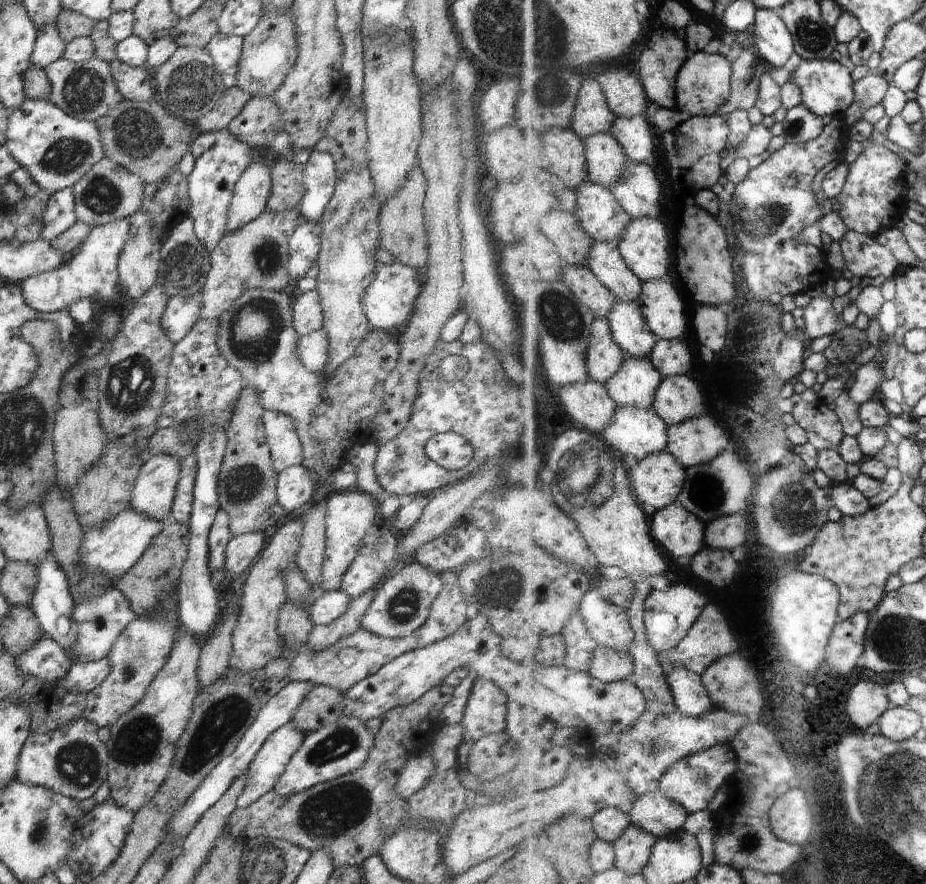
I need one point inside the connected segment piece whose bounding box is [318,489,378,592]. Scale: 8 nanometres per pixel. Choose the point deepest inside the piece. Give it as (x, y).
(349, 514)

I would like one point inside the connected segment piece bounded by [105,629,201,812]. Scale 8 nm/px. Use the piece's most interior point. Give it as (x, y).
(142, 743)

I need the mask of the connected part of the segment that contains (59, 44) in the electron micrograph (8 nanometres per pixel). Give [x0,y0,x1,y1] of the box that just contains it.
[30,24,66,68]

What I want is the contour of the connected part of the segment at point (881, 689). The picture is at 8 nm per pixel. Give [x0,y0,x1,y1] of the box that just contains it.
[850,682,890,730]

